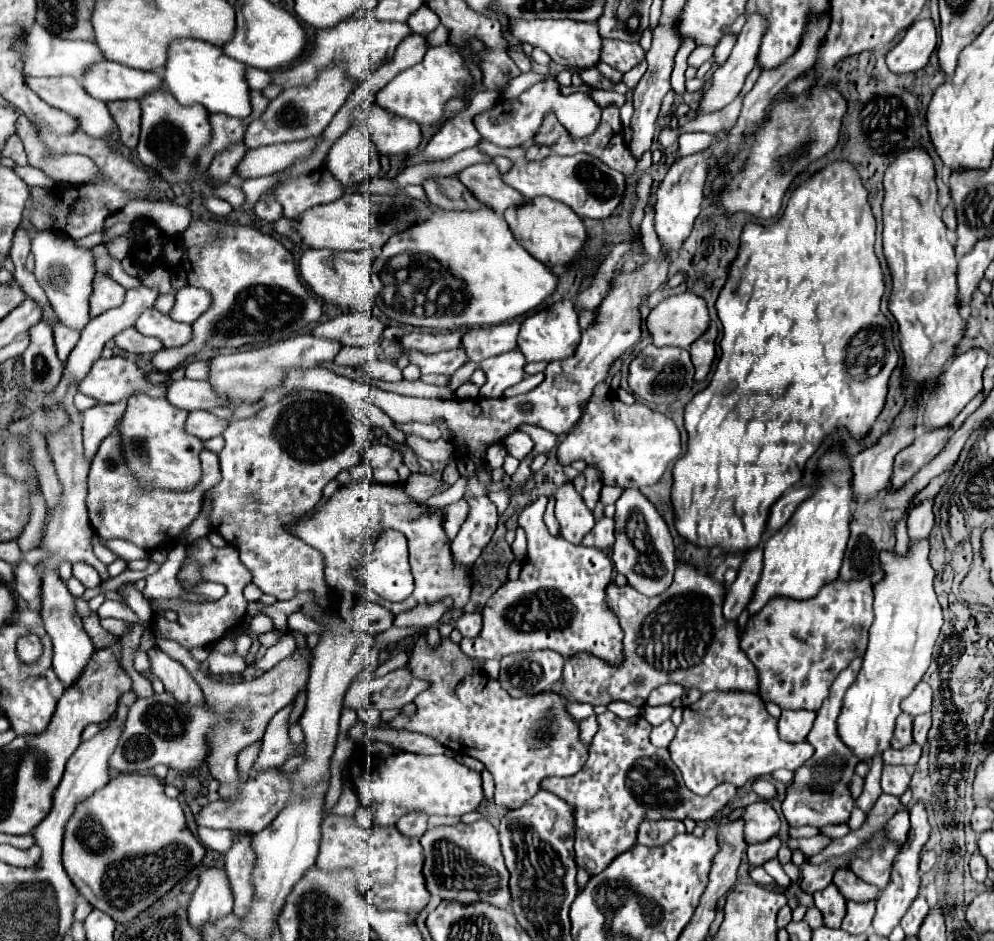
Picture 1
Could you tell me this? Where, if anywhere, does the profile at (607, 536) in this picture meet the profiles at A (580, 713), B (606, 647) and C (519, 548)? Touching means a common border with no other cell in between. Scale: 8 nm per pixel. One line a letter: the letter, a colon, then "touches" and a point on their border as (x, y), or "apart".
A: apart
B: touches (593, 547)
C: apart

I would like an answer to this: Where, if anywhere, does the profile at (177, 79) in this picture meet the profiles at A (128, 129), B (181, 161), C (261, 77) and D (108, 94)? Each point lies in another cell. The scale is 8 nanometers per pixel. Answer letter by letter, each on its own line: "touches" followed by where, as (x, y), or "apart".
A: apart
B: touches (182, 103)
C: touches (245, 79)
D: touches (162, 79)

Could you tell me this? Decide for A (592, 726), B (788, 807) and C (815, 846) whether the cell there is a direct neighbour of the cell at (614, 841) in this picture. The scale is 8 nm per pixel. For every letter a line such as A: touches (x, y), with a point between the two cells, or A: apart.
A: touches (596, 731)
B: apart
C: apart

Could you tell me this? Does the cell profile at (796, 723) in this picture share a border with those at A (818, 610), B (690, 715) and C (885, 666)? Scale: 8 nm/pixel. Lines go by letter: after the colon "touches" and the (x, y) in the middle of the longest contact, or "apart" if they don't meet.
A: touches (800, 710)
B: touches (785, 740)
C: apart

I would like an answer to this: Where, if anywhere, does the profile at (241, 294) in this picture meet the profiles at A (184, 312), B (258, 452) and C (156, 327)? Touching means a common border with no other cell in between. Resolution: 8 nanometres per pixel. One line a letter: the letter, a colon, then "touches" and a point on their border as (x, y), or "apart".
A: touches (211, 299)
B: apart
C: touches (185, 344)

